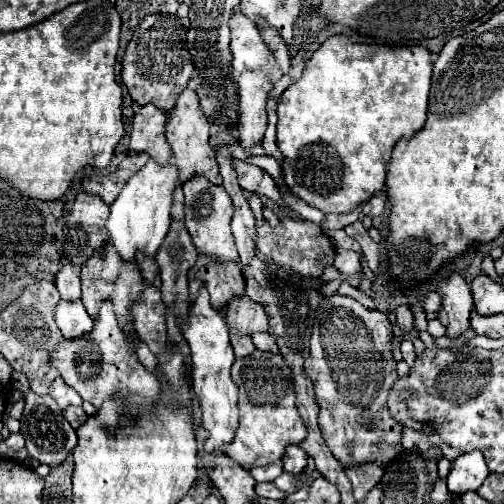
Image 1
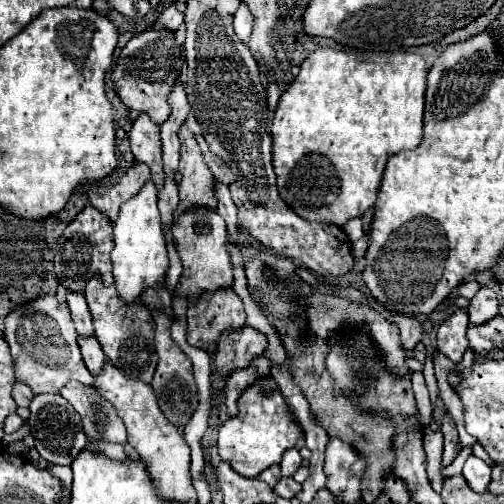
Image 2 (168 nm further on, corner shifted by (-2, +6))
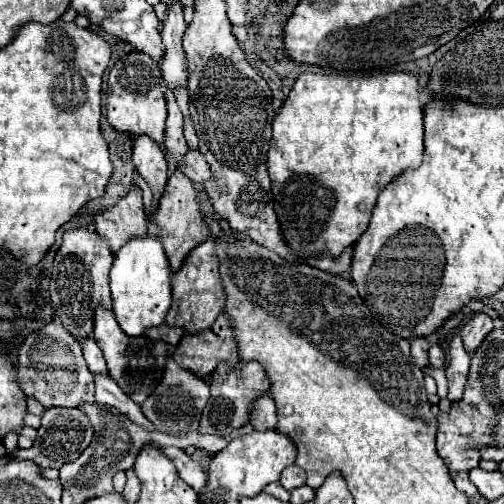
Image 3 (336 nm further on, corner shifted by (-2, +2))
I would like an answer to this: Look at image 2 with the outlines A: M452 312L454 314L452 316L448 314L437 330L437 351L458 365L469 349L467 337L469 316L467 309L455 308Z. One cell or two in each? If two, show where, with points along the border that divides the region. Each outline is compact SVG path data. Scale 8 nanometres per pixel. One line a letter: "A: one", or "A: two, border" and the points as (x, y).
A: one

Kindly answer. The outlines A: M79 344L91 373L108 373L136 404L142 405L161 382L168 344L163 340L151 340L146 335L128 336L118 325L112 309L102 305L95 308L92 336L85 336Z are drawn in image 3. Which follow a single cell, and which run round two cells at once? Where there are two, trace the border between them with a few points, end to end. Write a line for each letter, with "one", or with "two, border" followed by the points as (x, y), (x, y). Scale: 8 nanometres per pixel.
A: two, border (93, 336), (93, 339), (101, 349), (108, 372)

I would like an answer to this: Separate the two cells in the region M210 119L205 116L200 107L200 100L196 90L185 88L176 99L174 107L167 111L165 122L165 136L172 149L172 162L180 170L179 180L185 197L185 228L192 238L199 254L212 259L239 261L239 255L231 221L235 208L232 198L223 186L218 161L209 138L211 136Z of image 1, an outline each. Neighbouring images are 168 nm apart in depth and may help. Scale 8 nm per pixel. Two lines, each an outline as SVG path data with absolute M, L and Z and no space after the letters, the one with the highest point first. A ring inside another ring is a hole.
M188 87L178 96L174 107L167 111L165 136L172 149L172 162L180 170L179 180L182 183L193 175L204 175L210 182L216 185L221 185L223 182L218 161L209 142L212 132L209 121L210 119L205 116L200 107L198 93L196 93L196 90Z
M193 175L182 183L182 190L184 191L186 214L183 224L198 253L221 261L239 261L235 238L231 230L235 208L226 189L221 185L213 184L204 175Z

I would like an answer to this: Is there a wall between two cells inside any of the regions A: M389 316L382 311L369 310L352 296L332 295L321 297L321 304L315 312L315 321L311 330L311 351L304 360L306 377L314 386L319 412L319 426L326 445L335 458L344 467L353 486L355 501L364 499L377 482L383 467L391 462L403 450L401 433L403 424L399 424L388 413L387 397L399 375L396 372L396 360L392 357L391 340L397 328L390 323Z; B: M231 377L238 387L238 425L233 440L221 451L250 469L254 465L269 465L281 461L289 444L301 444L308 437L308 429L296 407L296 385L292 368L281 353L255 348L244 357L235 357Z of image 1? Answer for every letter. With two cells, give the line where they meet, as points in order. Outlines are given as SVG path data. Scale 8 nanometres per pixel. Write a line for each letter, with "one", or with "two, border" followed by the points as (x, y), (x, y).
A: two, border (344, 467), (352, 463), (362, 462), (375, 462), (382, 467)
B: one

